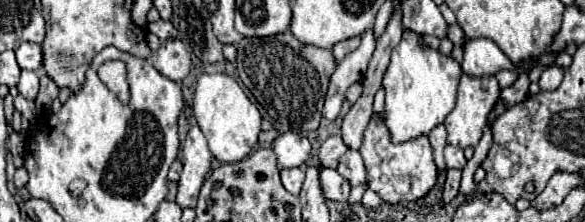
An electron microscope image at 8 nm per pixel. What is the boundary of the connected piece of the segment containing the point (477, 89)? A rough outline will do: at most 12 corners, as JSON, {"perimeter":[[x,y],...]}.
{"perimeter":[[461,75],[445,119],[449,145],[477,147],[499,89],[495,75]]}

